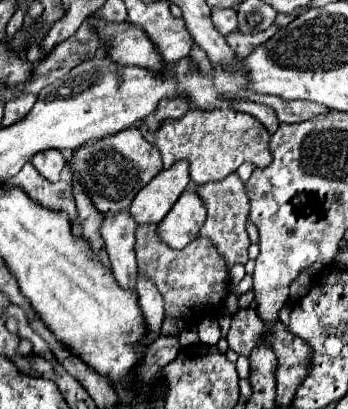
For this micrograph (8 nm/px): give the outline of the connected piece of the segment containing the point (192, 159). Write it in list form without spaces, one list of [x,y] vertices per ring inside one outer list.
[[[190,108],[182,118],[178,120],[164,120],[160,128],[152,134],[146,128],[142,128],[144,138],[148,142],[156,144],[158,138],[158,148],[162,152],[164,168],[170,168],[178,160],[188,160],[190,162],[190,178],[196,186],[202,186],[206,182],[216,182],[226,178],[228,174],[236,172],[240,164],[250,162],[254,166],[268,166],[270,164],[270,134],[268,130],[250,114],[236,112],[232,108],[216,108],[216,110],[198,110]]]

